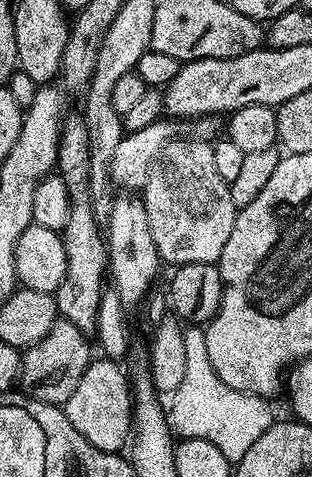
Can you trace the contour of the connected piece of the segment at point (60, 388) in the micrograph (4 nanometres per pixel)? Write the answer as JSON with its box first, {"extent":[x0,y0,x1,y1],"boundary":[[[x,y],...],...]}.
{"extent":[20,319,92,406],"boundary":[[[59,319],[31,348],[22,352],[22,371],[20,388],[25,395],[45,404],[64,406],[68,398],[76,390],[80,378],[84,378],[84,370],[88,370],[92,353],[87,333],[81,332],[72,322]]]}

